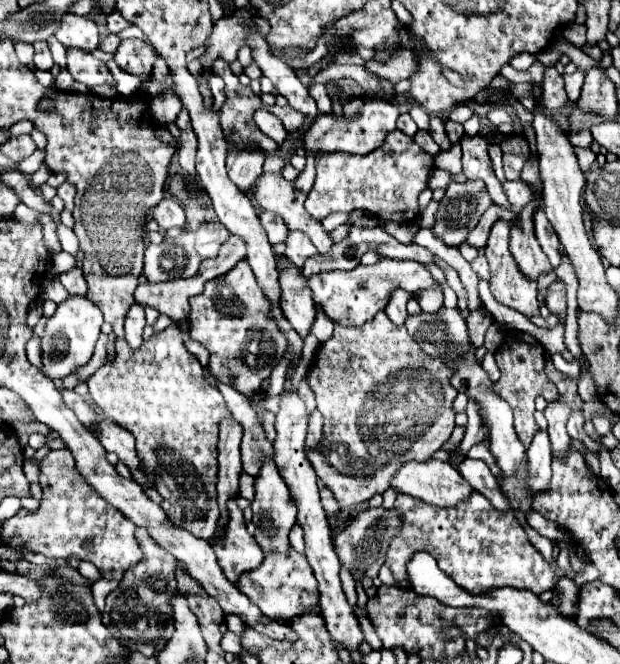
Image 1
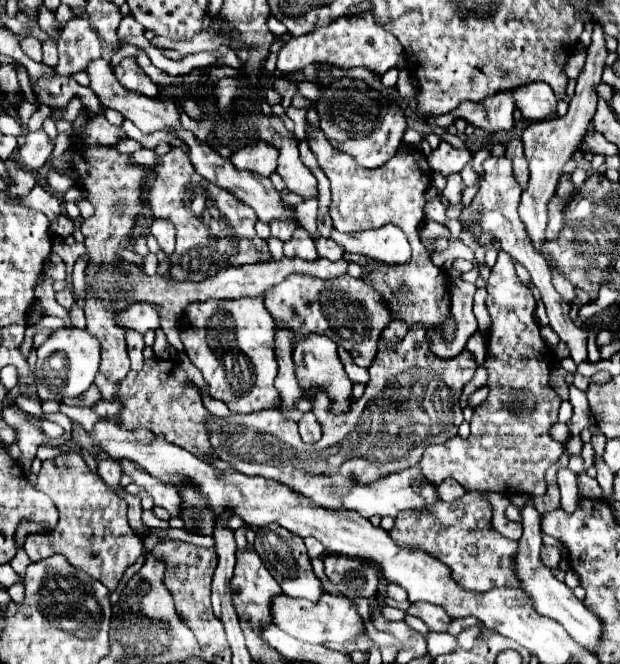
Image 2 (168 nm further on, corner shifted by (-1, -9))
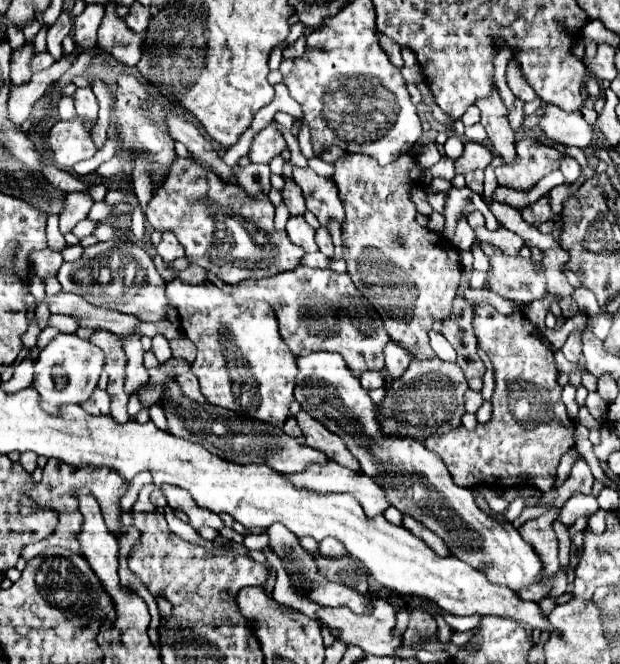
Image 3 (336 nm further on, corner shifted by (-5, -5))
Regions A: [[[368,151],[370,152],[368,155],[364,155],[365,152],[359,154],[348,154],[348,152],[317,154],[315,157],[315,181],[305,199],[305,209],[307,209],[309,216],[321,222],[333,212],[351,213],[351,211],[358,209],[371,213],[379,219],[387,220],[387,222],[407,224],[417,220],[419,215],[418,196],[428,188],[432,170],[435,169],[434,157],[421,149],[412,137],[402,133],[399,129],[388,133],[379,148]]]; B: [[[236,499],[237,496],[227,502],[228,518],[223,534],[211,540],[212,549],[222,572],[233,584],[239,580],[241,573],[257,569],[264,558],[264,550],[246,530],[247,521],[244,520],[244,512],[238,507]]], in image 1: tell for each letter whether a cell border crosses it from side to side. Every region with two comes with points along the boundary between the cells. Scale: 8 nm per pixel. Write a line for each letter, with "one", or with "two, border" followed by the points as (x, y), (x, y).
A: one
B: one

